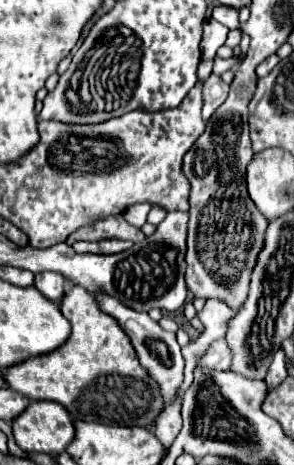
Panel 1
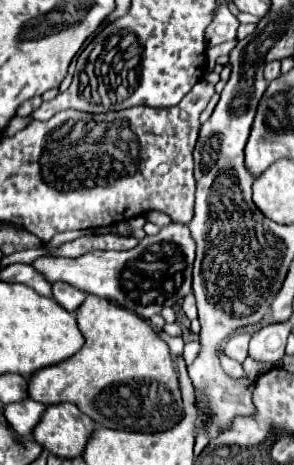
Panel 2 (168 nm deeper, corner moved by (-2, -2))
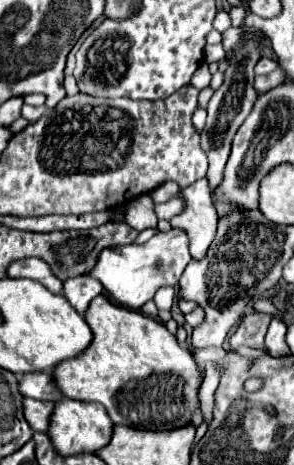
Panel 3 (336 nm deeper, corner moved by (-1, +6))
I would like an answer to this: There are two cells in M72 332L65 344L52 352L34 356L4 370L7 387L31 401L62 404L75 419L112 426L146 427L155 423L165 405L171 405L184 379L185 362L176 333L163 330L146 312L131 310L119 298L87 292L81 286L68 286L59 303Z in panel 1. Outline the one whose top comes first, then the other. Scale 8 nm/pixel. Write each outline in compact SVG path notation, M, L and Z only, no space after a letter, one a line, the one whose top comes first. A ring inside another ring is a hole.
M68 286L59 303L62 315L70 322L72 332L65 344L52 352L34 356L4 370L7 387L31 401L53 401L62 404L75 419L112 426L146 427L155 423L162 412L162 391L159 384L142 367L130 337L117 324L117 320L101 310L95 295L81 286Z
M97 293L95 298L99 302L101 310L113 316L117 320L117 324L124 330L124 333L130 337L142 367L146 368L150 377L159 384L159 389L162 391L163 405L171 405L182 385L185 366L181 347L176 341L176 333L163 330L158 321L152 320L149 314L131 310L128 306L122 304L119 298L104 293Z

